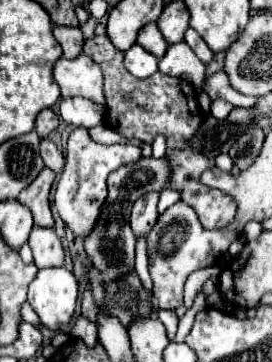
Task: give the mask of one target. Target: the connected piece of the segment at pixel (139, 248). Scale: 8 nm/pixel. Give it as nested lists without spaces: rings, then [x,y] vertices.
[[[146,241],[136,243],[136,273],[146,289],[152,291],[153,284],[149,274],[149,261],[146,255]]]

